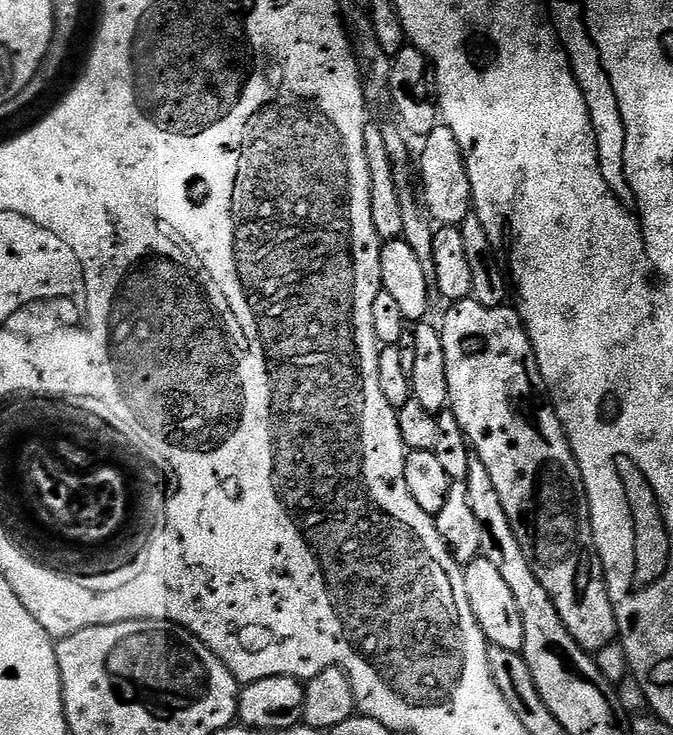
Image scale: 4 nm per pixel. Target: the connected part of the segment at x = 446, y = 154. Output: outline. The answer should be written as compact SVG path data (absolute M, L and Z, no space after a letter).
M443 122L437 123L436 128L430 130L428 136L423 137L421 144L424 145L420 148L418 184L422 189L423 207L437 225L458 226L473 211L472 187L462 146L458 146L458 138L454 138L454 130L450 130Z

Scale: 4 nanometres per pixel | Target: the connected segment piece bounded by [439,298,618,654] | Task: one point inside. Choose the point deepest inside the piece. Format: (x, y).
(495, 389)

